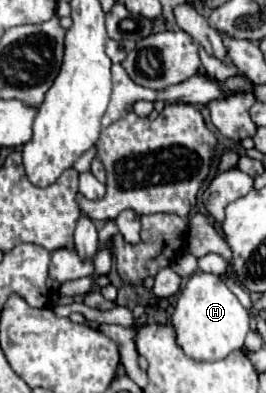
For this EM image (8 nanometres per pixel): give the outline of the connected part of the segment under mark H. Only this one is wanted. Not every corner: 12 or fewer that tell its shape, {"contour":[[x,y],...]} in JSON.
{"contour":[[189,277],[171,323],[191,359],[243,347],[249,311],[221,277]]}

